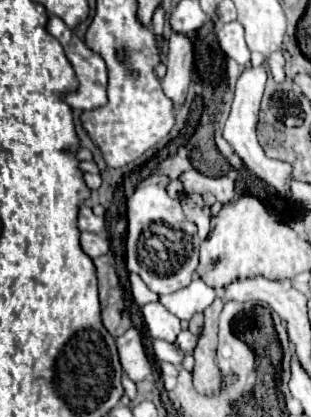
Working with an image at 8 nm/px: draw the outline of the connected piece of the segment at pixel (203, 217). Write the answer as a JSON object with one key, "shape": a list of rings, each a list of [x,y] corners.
{"shape":[[[188,195],[182,201],[182,207],[184,207],[186,217],[198,225],[200,239],[206,239],[206,235],[210,231],[210,207],[202,201],[200,195]]]}

